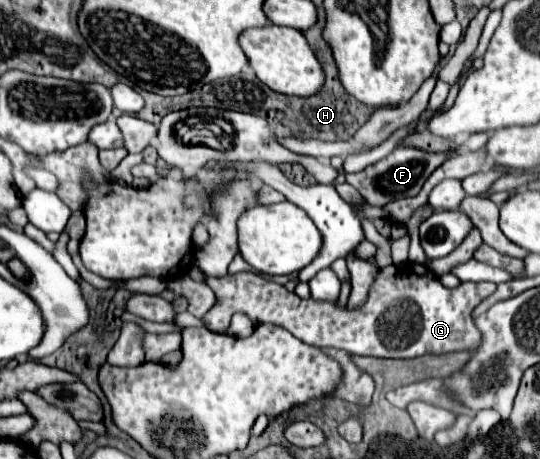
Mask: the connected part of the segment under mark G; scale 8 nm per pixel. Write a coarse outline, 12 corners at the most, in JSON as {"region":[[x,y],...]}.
{"region":[[379,269],[367,301],[301,299],[257,273],[203,279],[235,311],[313,347],[421,357],[477,347],[495,283]]}

